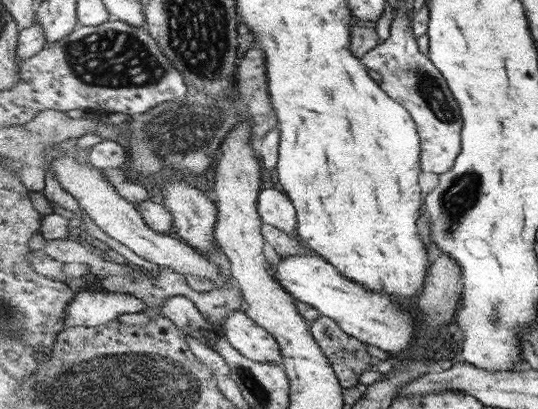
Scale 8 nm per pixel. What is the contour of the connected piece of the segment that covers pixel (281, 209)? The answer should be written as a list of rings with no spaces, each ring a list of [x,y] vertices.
[[[276,188],[262,189],[261,195],[258,196],[258,212],[261,213],[262,221],[264,224],[272,225],[274,228],[282,230],[282,232],[284,232],[288,237],[295,238],[297,242],[300,242],[298,236],[294,237],[294,235],[296,235],[297,232],[296,228],[297,216],[295,206],[292,204],[292,201],[284,193],[278,191]]]

